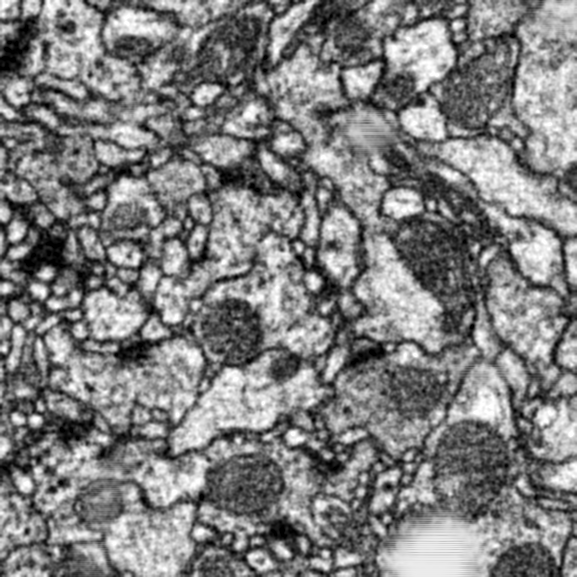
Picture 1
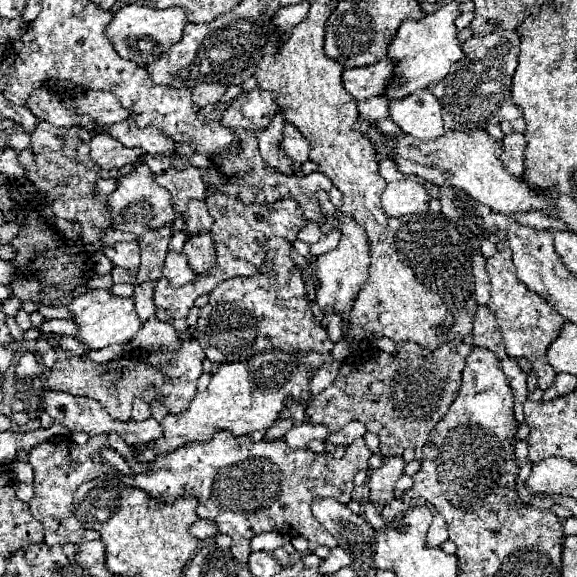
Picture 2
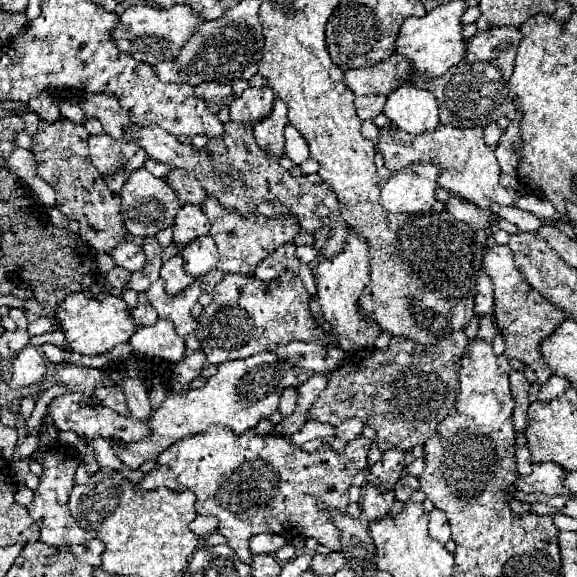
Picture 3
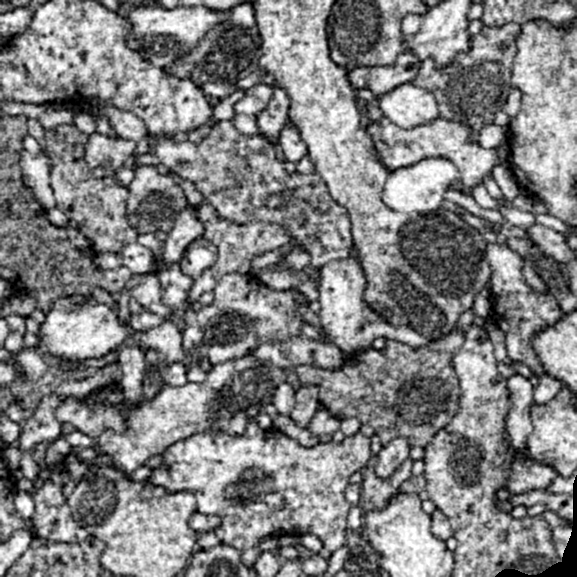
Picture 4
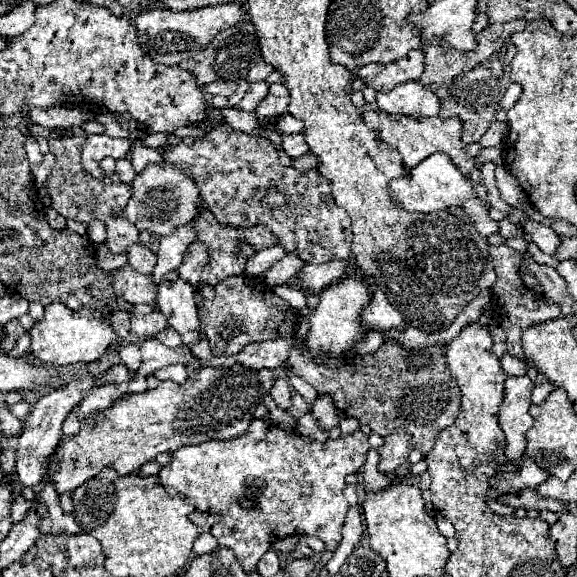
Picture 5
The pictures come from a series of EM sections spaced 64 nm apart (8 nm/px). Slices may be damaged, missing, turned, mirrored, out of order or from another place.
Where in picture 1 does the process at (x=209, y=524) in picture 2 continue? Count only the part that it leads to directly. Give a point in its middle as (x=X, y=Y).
(x=202, y=535)

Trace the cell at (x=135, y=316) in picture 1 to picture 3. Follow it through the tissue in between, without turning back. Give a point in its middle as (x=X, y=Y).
(x=94, y=324)

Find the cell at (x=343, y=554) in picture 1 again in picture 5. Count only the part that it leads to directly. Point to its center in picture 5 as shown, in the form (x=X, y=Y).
(x=300, y=569)

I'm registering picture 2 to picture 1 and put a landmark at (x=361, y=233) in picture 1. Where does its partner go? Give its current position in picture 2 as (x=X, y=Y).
(x=361, y=233)

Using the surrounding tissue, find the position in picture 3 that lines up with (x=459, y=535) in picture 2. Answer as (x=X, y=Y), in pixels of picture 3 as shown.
(x=459, y=535)

